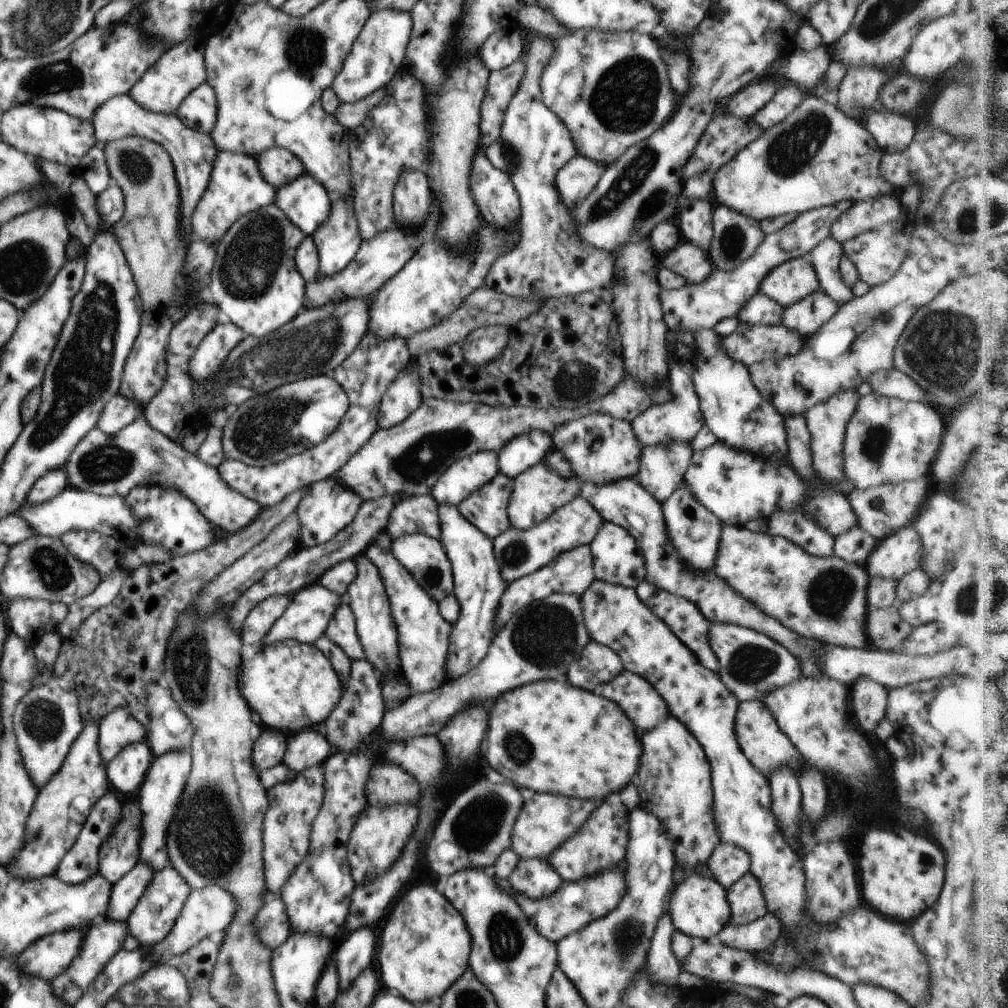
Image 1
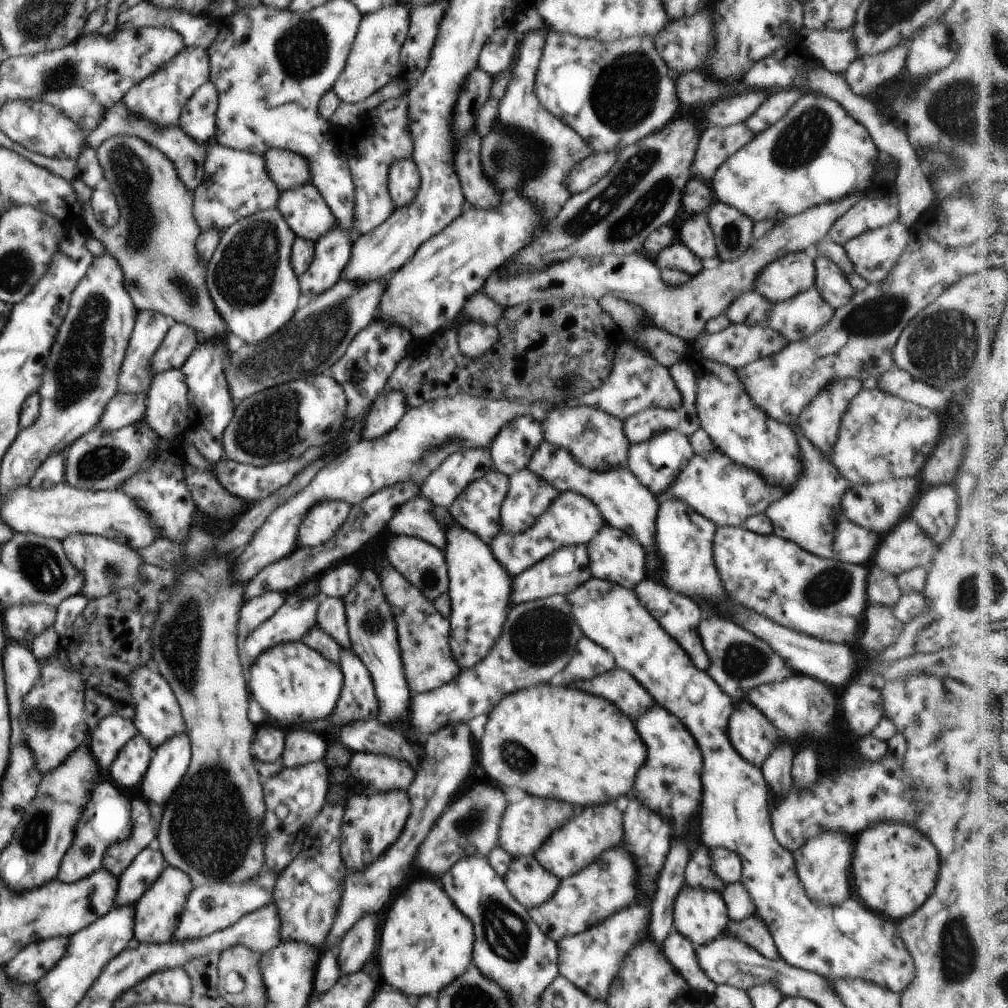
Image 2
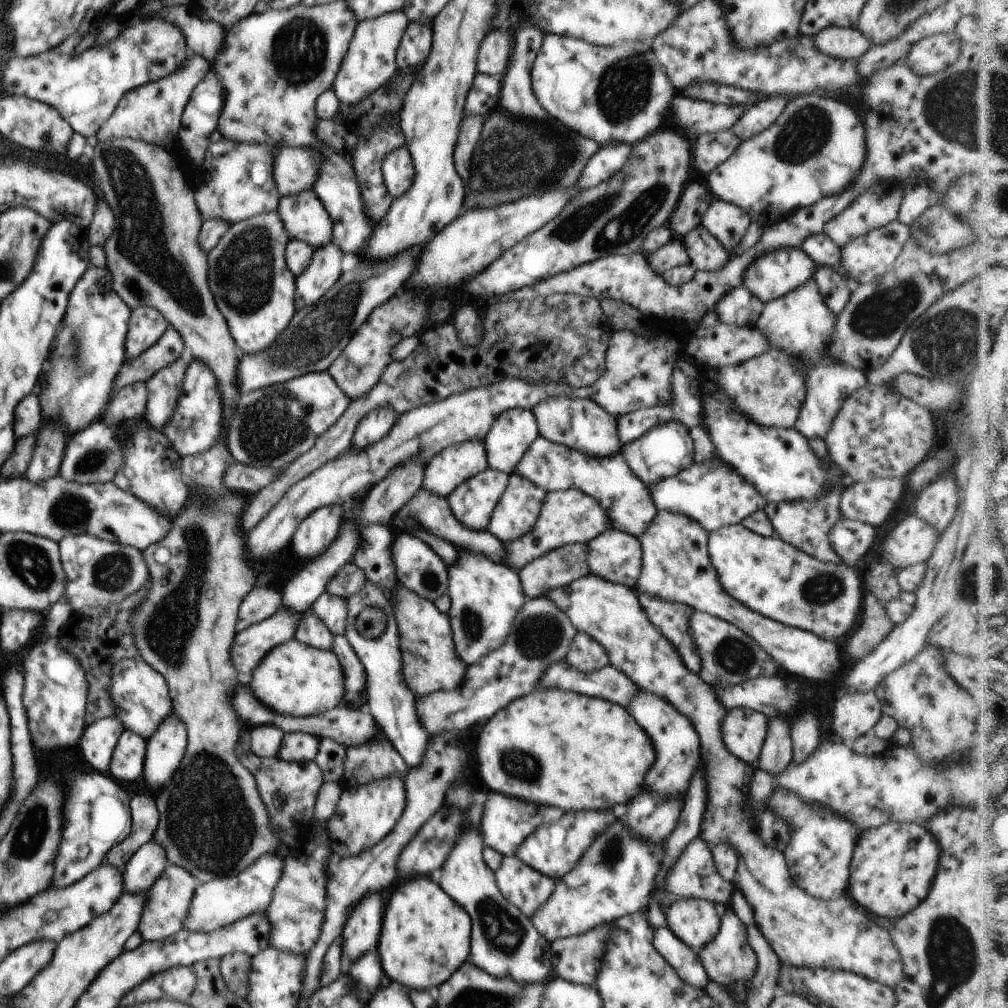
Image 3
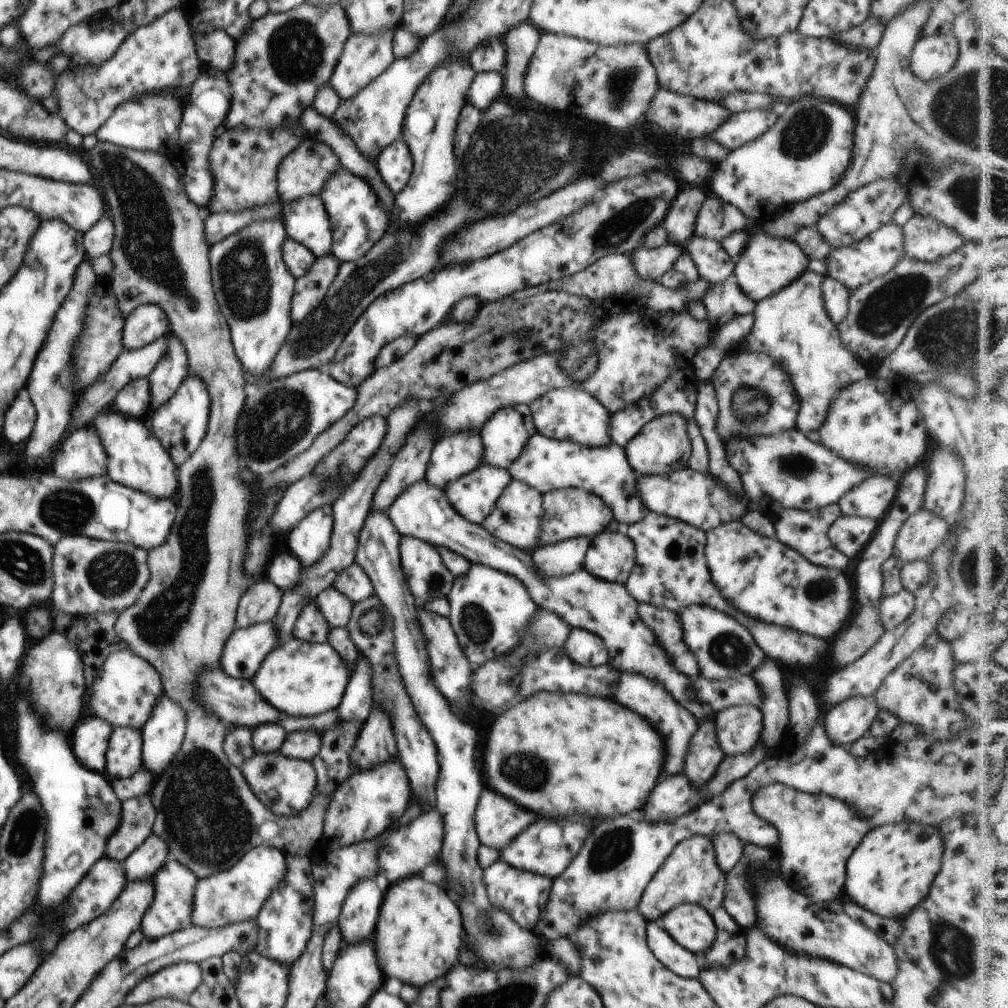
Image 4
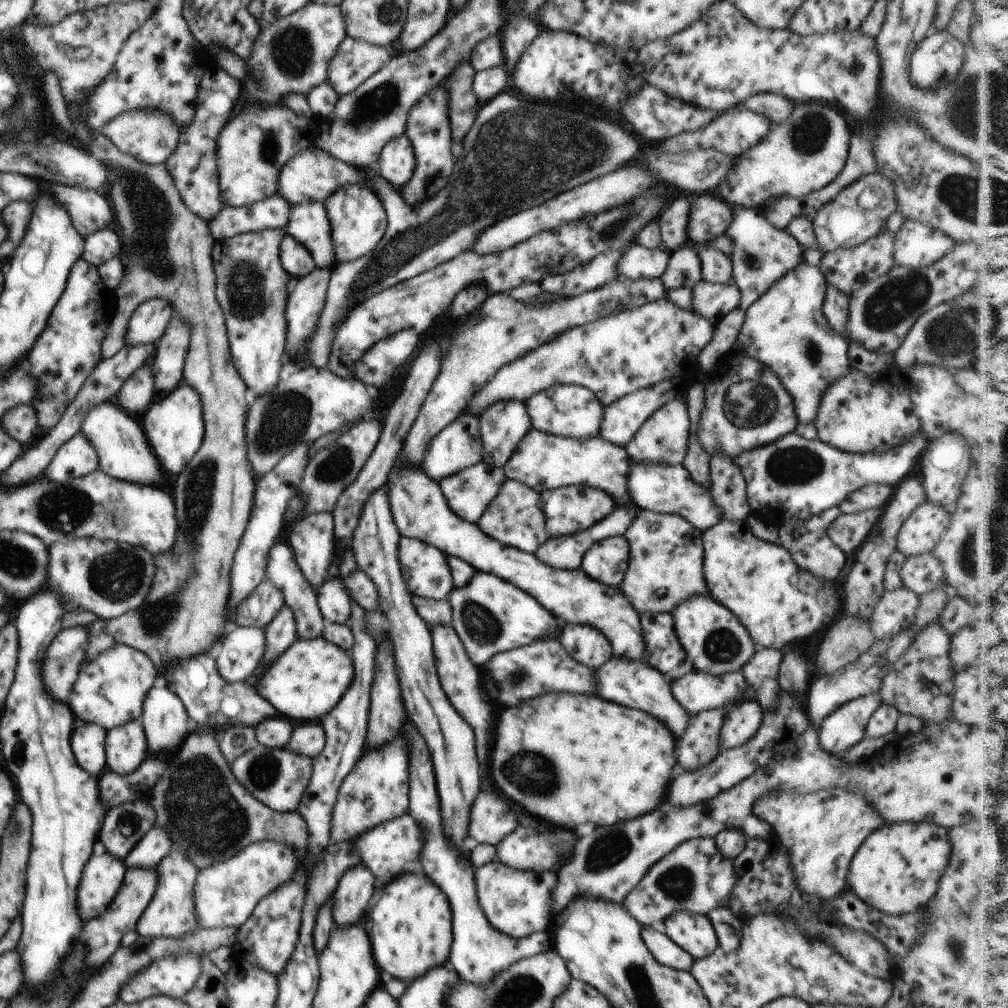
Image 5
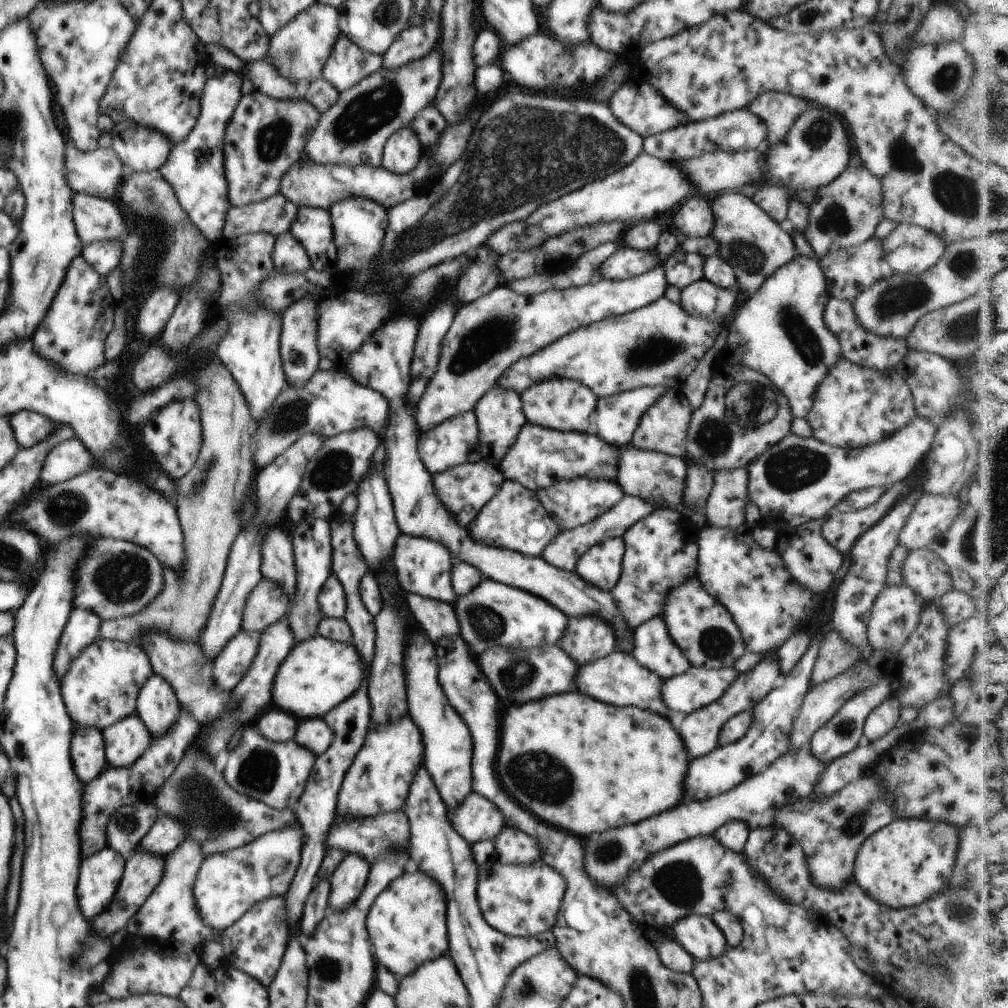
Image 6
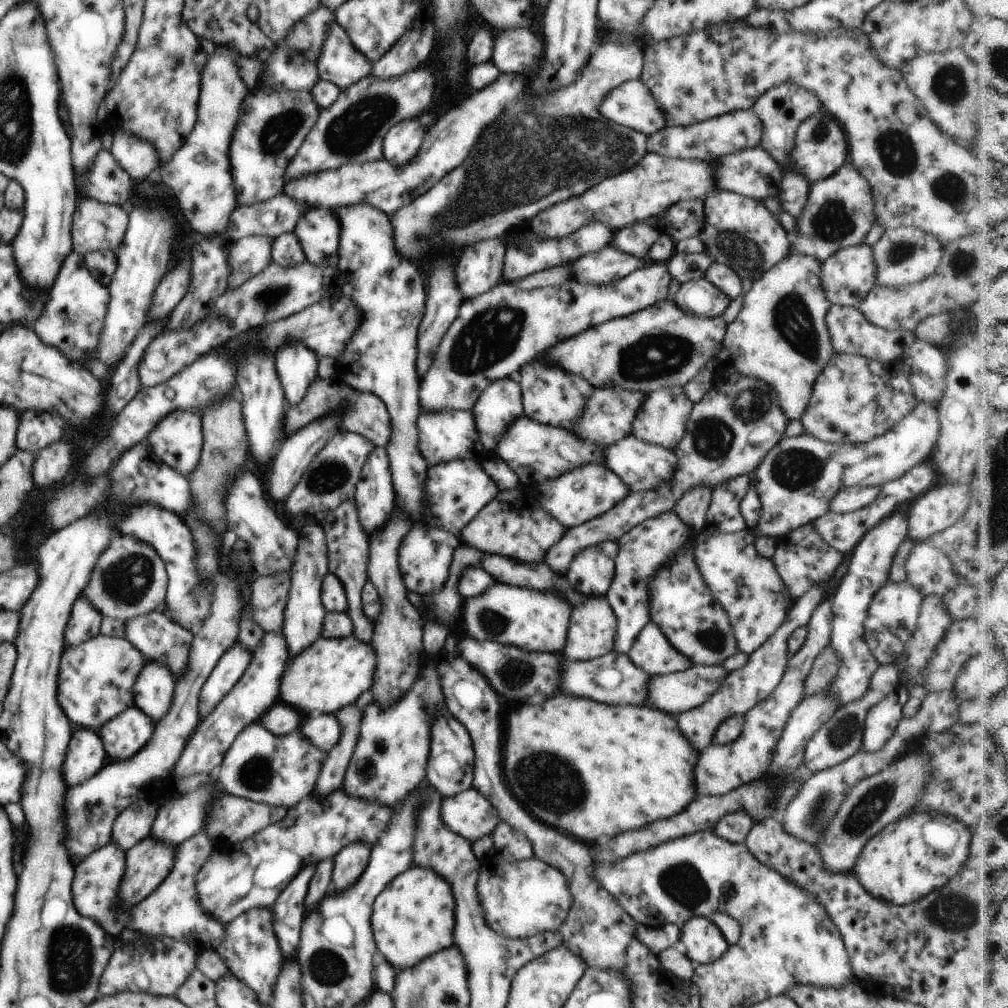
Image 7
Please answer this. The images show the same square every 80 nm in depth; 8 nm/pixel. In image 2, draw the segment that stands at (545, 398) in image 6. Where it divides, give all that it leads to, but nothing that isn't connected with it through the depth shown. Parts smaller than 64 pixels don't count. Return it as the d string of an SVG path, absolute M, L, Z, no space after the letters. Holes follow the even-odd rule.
M550 406L545 420L540 423L545 440L555 447L567 450L583 467L604 473L609 470L627 468L629 448L632 444L623 429L623 421L607 412L584 406Z

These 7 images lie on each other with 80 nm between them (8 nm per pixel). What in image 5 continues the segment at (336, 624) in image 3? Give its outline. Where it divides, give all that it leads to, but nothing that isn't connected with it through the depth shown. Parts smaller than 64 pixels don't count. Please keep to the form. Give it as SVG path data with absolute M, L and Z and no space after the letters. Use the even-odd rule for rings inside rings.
M330 580L318 585L315 593L321 615L330 623L349 623L354 601L340 580Z

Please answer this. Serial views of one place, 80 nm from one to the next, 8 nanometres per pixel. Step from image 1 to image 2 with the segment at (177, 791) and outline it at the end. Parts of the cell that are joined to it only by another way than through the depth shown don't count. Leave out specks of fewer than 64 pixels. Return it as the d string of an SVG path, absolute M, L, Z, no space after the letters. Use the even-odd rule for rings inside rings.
M186 734L168 739L154 749L150 766L143 776L142 796L158 816L181 784L191 761L191 744Z

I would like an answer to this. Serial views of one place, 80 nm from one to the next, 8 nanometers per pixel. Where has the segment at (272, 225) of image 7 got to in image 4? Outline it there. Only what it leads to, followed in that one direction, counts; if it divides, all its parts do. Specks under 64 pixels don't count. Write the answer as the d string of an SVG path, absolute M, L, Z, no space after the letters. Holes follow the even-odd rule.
M278 200L274 204L262 205L242 212L208 213L208 224L204 228L205 239L208 244L216 244L223 238L238 232L241 228L262 219L278 219L281 216L283 204Z

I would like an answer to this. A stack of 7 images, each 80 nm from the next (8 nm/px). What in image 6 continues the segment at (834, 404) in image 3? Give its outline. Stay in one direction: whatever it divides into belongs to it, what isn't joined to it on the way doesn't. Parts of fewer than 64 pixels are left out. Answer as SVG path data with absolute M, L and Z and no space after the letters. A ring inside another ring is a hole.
M796 254L744 302L737 318L728 327L724 356L732 363L746 365L767 376L787 398L794 418L805 418L814 404L818 384L842 358L840 341L823 319L829 297L828 280L818 260Z

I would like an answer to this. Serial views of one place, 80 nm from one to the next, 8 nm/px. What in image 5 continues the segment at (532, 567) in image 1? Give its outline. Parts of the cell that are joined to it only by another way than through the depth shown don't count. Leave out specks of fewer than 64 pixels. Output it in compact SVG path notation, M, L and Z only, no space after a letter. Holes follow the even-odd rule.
M570 485L541 492L545 514L545 526L550 538L570 536L594 526L594 523L606 518L615 508L615 502L609 493L592 487Z

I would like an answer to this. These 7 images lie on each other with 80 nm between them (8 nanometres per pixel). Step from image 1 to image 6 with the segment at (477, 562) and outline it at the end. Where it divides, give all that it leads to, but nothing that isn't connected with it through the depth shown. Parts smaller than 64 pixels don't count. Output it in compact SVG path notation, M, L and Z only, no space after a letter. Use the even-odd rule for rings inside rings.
M482 578L474 590L456 596L453 605L459 622L459 635L474 657L480 655L482 649L497 646L526 651L556 644L563 637L569 623L565 613L554 608L554 605L530 592L488 578Z

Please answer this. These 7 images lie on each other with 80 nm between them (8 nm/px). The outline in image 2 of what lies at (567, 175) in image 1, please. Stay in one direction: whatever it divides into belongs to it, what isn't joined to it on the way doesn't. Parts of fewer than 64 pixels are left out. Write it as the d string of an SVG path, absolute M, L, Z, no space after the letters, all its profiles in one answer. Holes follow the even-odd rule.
M608 152L608 154L592 154L588 156L584 162L576 164L566 178L566 186L570 188L570 194L580 194L584 190L588 190L590 186L594 186L602 176L606 176L606 172L614 166L616 162L616 154Z

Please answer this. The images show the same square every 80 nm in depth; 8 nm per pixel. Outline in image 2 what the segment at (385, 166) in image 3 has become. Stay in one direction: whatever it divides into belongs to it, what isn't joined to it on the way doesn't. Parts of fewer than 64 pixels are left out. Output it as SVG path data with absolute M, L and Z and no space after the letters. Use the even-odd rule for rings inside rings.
M402 160L389 168L390 196L396 208L410 204L420 188L420 172L412 160Z

